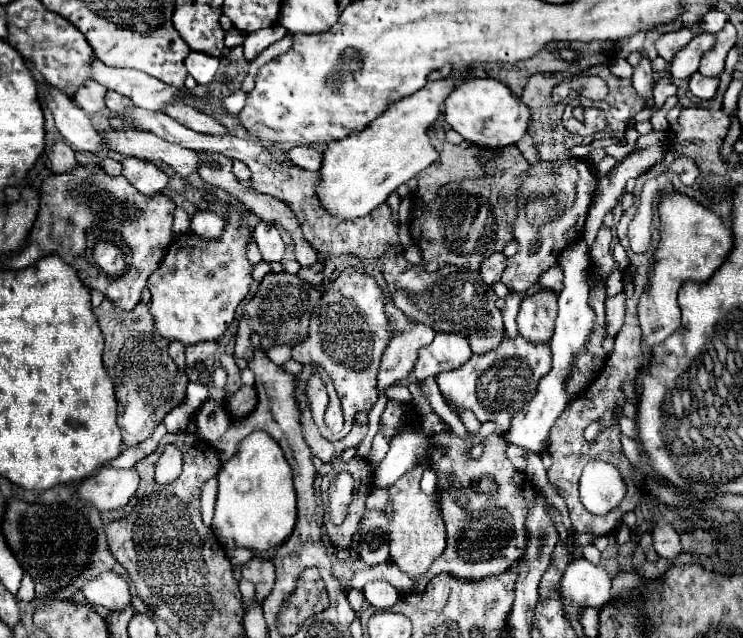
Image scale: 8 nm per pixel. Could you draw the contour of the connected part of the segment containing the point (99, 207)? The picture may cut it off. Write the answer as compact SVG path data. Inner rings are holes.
M77 164L67 174L53 174L43 178L41 184L41 210L37 222L29 234L29 248L7 260L7 268L19 270L35 264L47 254L59 254L67 264L77 268L77 276L87 280L91 290L101 290L119 310L131 310L141 298L147 278L159 268L165 250L173 238L173 212L175 202L165 194L143 196L125 176L109 176L101 166ZM93 228L105 228L105 234L121 236L131 252L127 270L119 278L95 278L95 266L85 260L87 238L85 232Z

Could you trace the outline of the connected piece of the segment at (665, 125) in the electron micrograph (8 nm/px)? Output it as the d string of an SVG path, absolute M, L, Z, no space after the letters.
M675 95L670 96L663 107L656 111L655 114L651 118L651 124L653 125L653 129L656 131L666 132L669 129L669 123L667 121L668 113L673 109L677 101Z

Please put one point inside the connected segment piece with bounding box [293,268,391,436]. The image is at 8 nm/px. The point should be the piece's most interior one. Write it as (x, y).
(348, 331)

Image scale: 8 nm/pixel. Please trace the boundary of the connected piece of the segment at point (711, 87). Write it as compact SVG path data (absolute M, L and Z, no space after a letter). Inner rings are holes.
M698 71L689 80L689 90L699 100L711 100L711 98L715 98L717 86L719 86L719 78L707 80L707 76L703 76Z

